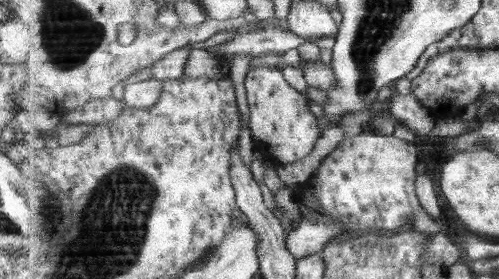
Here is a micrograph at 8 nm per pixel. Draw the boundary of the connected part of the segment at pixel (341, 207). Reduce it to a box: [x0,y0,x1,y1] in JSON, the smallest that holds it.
[294,132,453,237]

